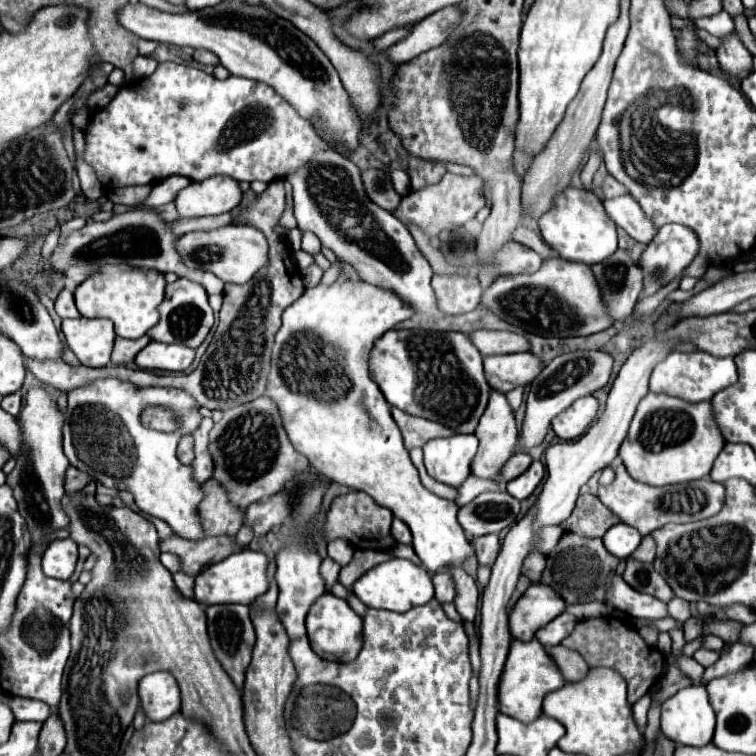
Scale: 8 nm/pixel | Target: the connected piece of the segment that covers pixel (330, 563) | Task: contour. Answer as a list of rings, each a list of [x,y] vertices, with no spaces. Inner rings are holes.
[[[325,558],[325,560],[323,560],[323,564],[321,564],[321,574],[323,574],[325,582],[327,582],[327,590],[337,582],[339,570],[341,570],[341,566],[339,566],[335,560],[331,560],[331,558]]]

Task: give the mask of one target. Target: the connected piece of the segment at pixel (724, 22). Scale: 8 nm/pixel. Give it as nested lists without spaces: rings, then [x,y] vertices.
[[[725,10],[719,12],[719,14],[715,14],[715,16],[697,18],[695,24],[697,24],[699,28],[705,28],[709,34],[713,34],[713,36],[717,36],[717,38],[721,38],[723,34],[727,34],[727,30],[733,30],[733,28],[735,28],[735,26],[733,26],[733,18],[731,18]]]

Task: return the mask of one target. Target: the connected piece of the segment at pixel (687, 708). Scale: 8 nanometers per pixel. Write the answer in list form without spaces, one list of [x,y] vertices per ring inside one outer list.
[[[687,686],[675,696],[667,698],[661,706],[661,730],[667,738],[685,746],[705,746],[715,732],[715,710],[711,706],[705,686]]]

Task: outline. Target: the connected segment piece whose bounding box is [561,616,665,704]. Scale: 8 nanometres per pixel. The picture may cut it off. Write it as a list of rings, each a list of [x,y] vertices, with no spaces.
[[[611,616],[609,618],[579,620],[577,626],[561,644],[571,650],[577,650],[591,668],[603,666],[603,668],[617,670],[627,682],[629,704],[635,704],[643,694],[647,694],[649,688],[655,684],[657,674],[661,676],[665,656],[657,648],[647,646],[635,628],[629,628],[621,620],[611,618]]]

